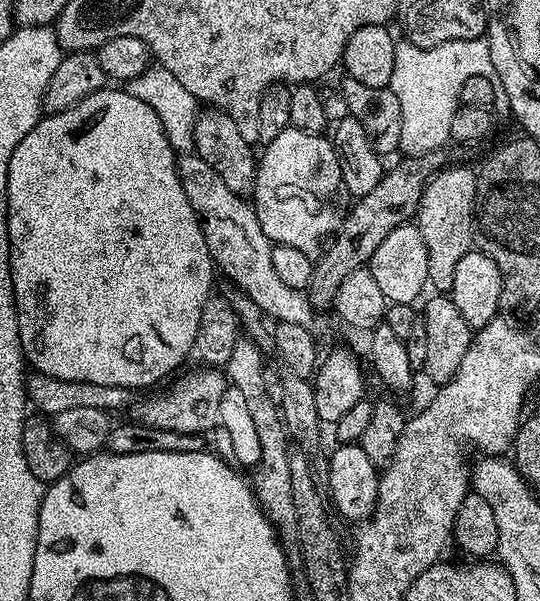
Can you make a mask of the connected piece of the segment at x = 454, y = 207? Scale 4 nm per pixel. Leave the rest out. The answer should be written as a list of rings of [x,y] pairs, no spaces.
[[[445,165],[427,181],[421,196],[419,213],[414,218],[429,253],[428,282],[436,292],[451,291],[454,268],[474,246],[474,215],[476,212],[477,171],[468,166]]]

